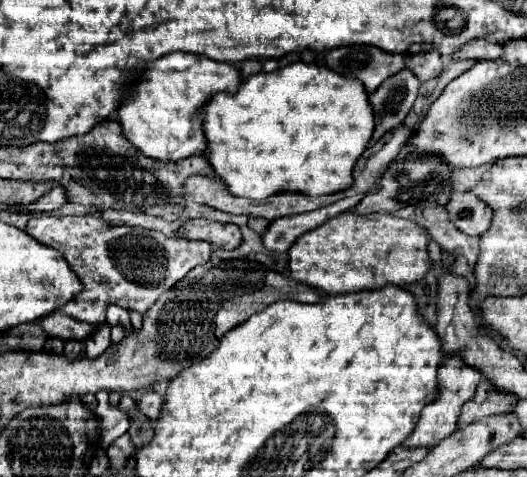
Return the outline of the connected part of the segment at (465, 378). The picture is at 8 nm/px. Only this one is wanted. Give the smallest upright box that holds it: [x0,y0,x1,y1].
[402,356,482,448]

